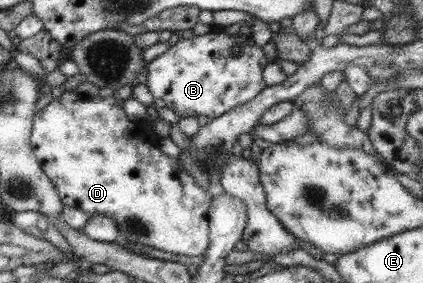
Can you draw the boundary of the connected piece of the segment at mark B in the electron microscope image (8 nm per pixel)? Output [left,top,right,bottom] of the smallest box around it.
[145,30,268,120]

